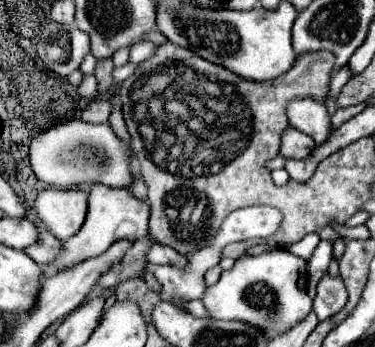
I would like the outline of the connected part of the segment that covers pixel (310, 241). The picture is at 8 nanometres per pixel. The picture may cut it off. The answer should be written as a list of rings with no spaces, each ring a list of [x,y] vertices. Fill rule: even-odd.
[[[307,234],[301,242],[297,242],[297,244],[293,244],[291,248],[287,248],[289,252],[293,252],[293,254],[297,254],[297,256],[303,256],[305,260],[309,260],[311,258],[311,254],[313,254],[313,250],[317,248],[317,244],[319,244],[319,234]]]

